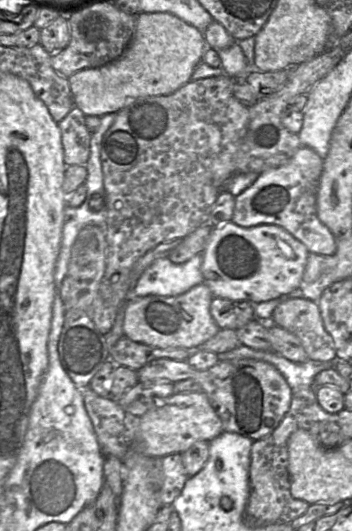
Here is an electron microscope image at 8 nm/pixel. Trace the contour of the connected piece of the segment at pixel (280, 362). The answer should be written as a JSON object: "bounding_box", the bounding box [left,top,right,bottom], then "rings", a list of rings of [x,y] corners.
{"bounding_box":[217,344,332,389],"rings":[[[240,344],[233,350],[217,354],[219,360],[256,359],[274,365],[283,375],[292,389],[303,389],[315,386],[315,376],[324,369],[332,367],[332,362],[308,360],[304,363],[292,362],[274,351],[252,349]]]}

